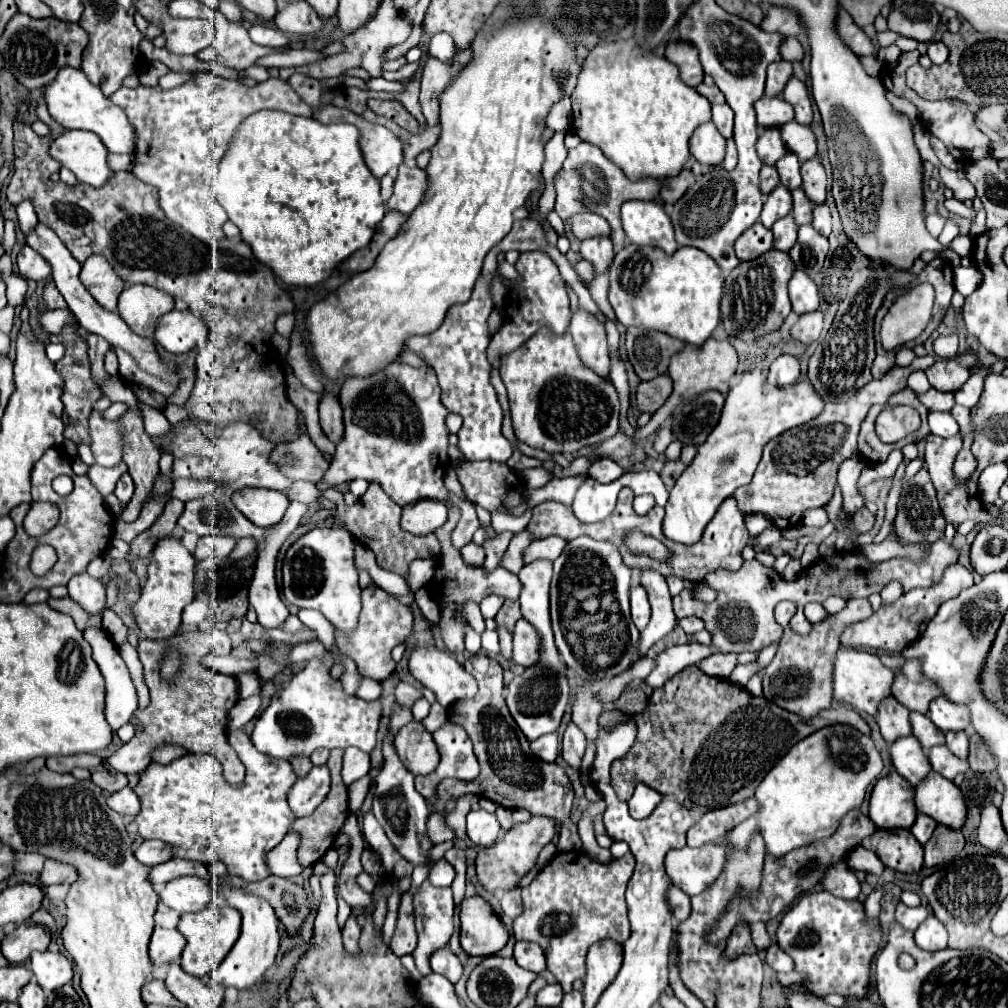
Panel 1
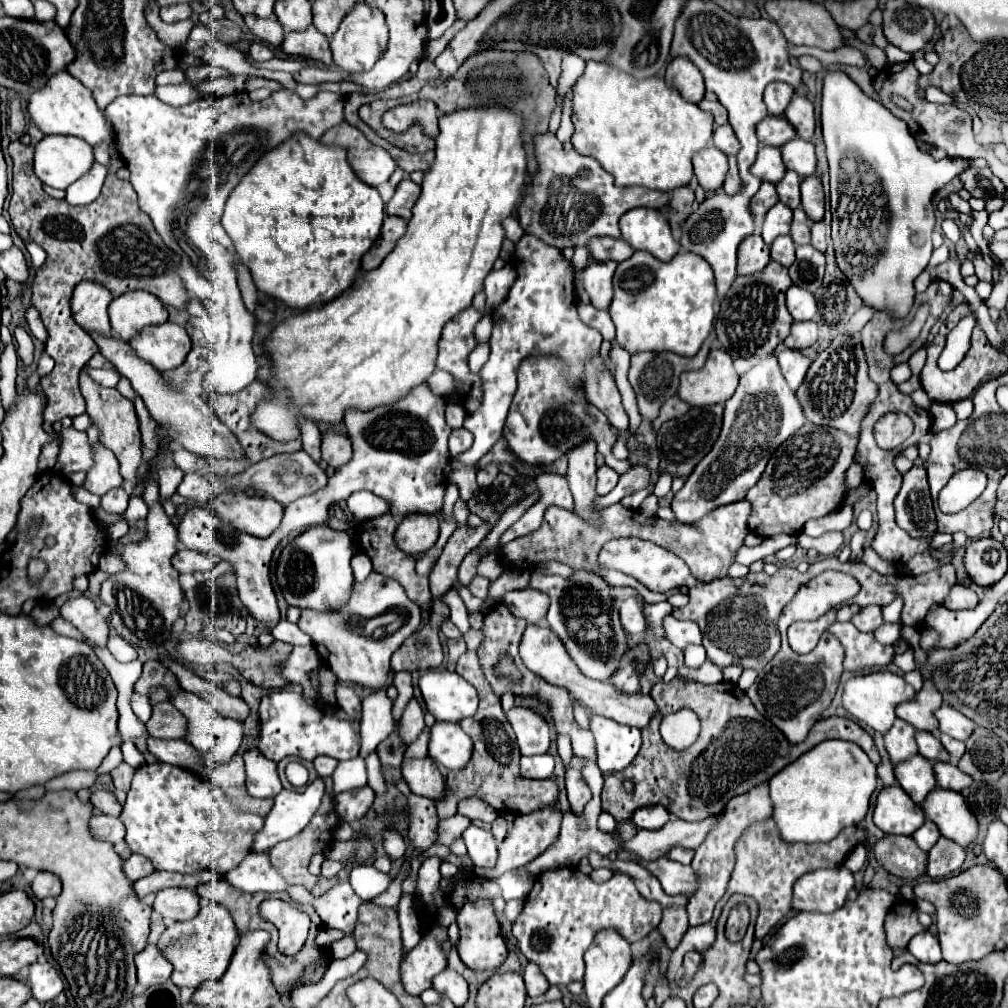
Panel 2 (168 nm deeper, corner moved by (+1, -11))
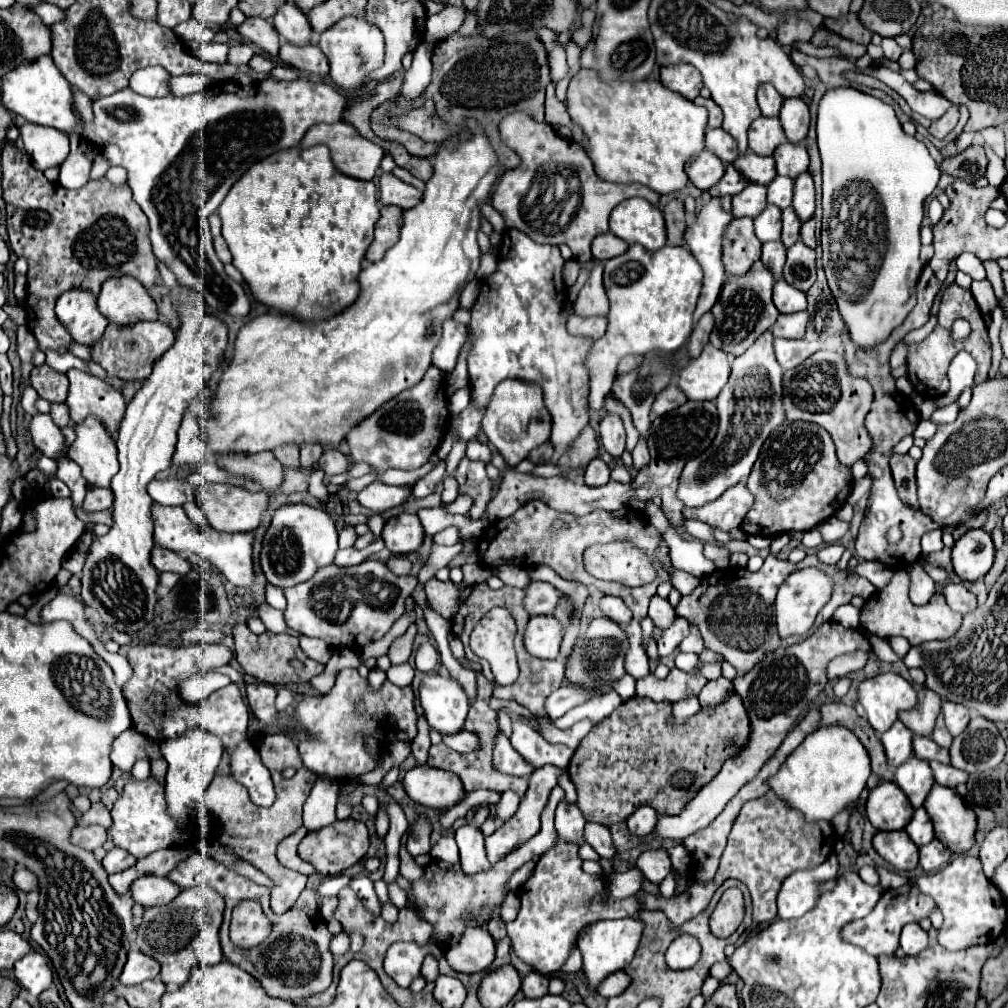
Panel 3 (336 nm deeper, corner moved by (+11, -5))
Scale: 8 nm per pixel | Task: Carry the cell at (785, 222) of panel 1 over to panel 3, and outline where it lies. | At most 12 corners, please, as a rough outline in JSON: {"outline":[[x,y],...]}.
{"outline":[[779,240],[763,244],[761,262],[775,280],[783,278],[785,248]]}

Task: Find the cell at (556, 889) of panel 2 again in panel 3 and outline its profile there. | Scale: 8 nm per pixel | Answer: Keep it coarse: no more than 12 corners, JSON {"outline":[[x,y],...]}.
{"outline":[[579,846],[541,856],[507,924],[535,972],[561,970],[583,926],[633,916]]}

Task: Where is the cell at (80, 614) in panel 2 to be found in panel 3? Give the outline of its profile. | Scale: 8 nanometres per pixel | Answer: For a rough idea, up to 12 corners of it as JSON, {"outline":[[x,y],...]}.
{"outline":[[57,594],[41,610],[41,624],[65,620],[97,648],[83,602]]}

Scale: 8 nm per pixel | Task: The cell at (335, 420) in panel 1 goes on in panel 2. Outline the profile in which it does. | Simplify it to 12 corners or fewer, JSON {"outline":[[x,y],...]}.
{"outline":[[327,430],[321,452],[331,468],[341,468],[353,456],[345,434]]}

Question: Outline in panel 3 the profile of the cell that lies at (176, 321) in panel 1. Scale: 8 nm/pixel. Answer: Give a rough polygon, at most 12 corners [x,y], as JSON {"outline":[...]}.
{"outline":[[163,322],[109,324],[91,358],[109,376],[145,380],[173,346]]}

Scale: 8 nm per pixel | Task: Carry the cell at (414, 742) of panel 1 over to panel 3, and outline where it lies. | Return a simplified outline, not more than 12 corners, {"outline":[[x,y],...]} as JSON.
{"outline":[[411,768],[403,786],[415,802],[447,812],[467,796],[457,774]]}

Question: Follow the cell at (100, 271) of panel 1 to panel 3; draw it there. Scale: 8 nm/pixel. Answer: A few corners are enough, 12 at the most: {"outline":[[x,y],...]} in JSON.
{"outline":[[65,292],[59,322],[79,344],[93,346],[107,328],[97,298]]}

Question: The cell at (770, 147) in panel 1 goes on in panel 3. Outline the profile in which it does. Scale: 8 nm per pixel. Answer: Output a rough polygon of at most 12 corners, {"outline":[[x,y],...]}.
{"outline":[[753,152],[733,162],[749,182],[767,186],[775,176],[771,156]]}

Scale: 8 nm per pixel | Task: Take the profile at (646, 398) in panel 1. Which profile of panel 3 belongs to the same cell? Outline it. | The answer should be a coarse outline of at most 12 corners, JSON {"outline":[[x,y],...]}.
{"outline":[[671,384],[653,402],[657,416],[679,408],[687,396]]}

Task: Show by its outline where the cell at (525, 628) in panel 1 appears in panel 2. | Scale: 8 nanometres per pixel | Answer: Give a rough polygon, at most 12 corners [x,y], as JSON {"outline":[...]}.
{"outline":[[527,624],[519,656],[591,716],[645,728],[651,696],[583,676],[559,638]]}

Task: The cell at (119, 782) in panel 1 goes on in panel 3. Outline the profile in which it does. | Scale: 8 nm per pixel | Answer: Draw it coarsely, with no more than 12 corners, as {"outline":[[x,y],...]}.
{"outline":[[95,802],[81,816],[77,826],[113,826],[109,810],[103,802]]}

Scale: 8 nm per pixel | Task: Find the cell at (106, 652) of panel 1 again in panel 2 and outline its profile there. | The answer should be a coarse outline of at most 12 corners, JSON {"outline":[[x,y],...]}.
{"outline":[[131,694],[131,708],[141,722],[151,718],[147,696]]}

